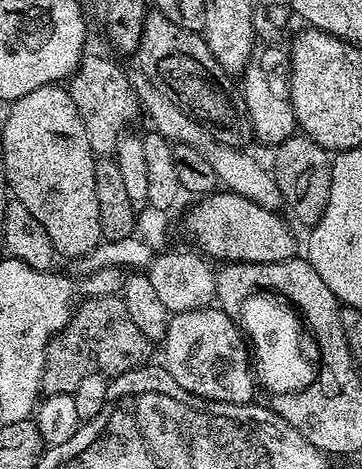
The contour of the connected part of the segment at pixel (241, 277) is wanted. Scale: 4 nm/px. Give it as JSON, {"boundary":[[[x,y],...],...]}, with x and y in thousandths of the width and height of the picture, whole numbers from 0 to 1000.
{"boundary":[[[812,546],[782,554],[779,559],[624,559],[591,582],[594,601],[594,644],[608,659],[624,665],[652,663],[674,644],[699,627],[740,623],[757,631],[773,631],[818,667],[826,672],[834,689],[854,678],[881,676],[887,691],[887,674],[906,678],[923,676],[925,663],[934,659],[936,646],[931,633],[914,623],[914,614],[903,614],[903,606],[892,606],[892,597],[881,588],[881,580],[870,580],[870,571],[840,548]]]}

